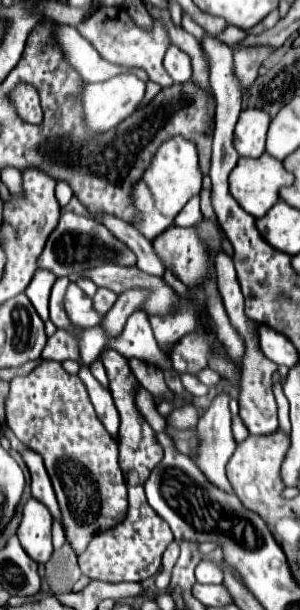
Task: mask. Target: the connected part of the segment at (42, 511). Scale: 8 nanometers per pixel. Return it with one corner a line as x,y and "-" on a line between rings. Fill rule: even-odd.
29,499
23,507
23,519
19,525
19,541
25,553
35,563
47,563
53,553
51,545
51,513
37,499

